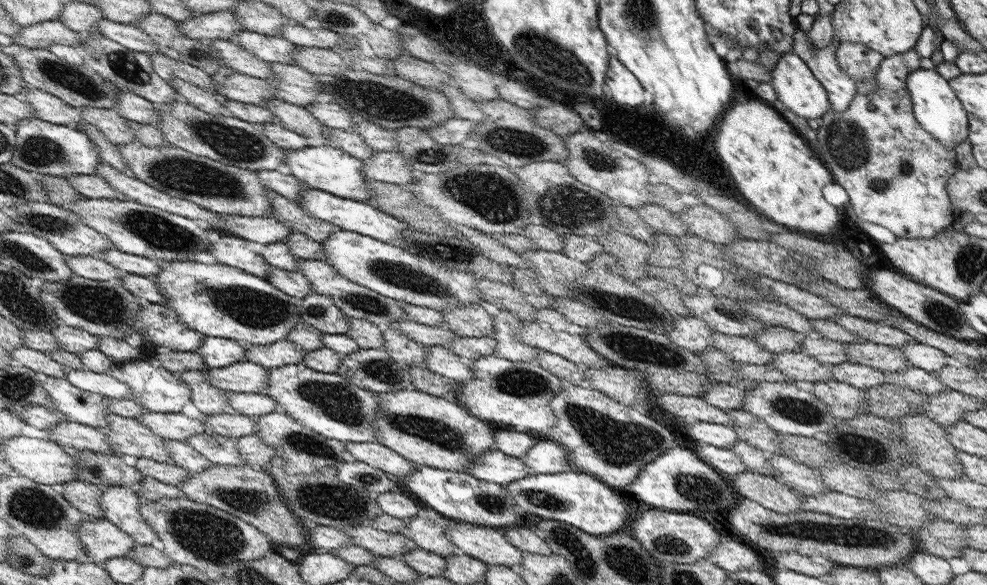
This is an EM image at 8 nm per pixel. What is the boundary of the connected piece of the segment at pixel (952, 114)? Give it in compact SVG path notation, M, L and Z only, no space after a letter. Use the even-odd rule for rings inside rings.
M913 70L907 80L906 91L910 96L912 103L912 112L915 121L921 125L935 140L938 140L943 146L946 146L951 152L953 147L967 138L967 120L968 116L959 100L955 98L951 87L947 82L932 70Z

